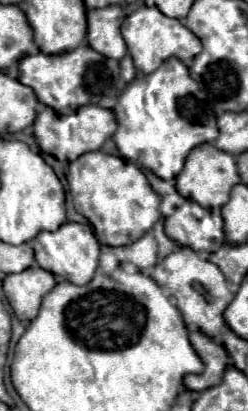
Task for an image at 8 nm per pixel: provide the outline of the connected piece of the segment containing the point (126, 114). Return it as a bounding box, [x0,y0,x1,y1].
[113,58,217,180]

